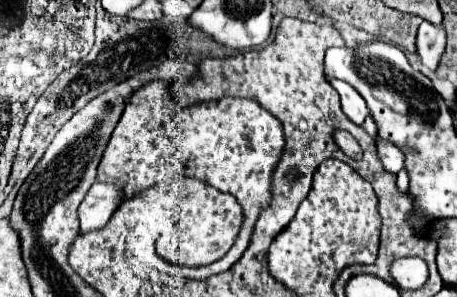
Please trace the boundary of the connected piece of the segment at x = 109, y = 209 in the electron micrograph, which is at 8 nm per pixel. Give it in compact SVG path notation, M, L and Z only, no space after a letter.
M96 182L78 208L80 230L88 232L102 228L110 220L112 212L120 206L122 196L122 188L114 182Z

